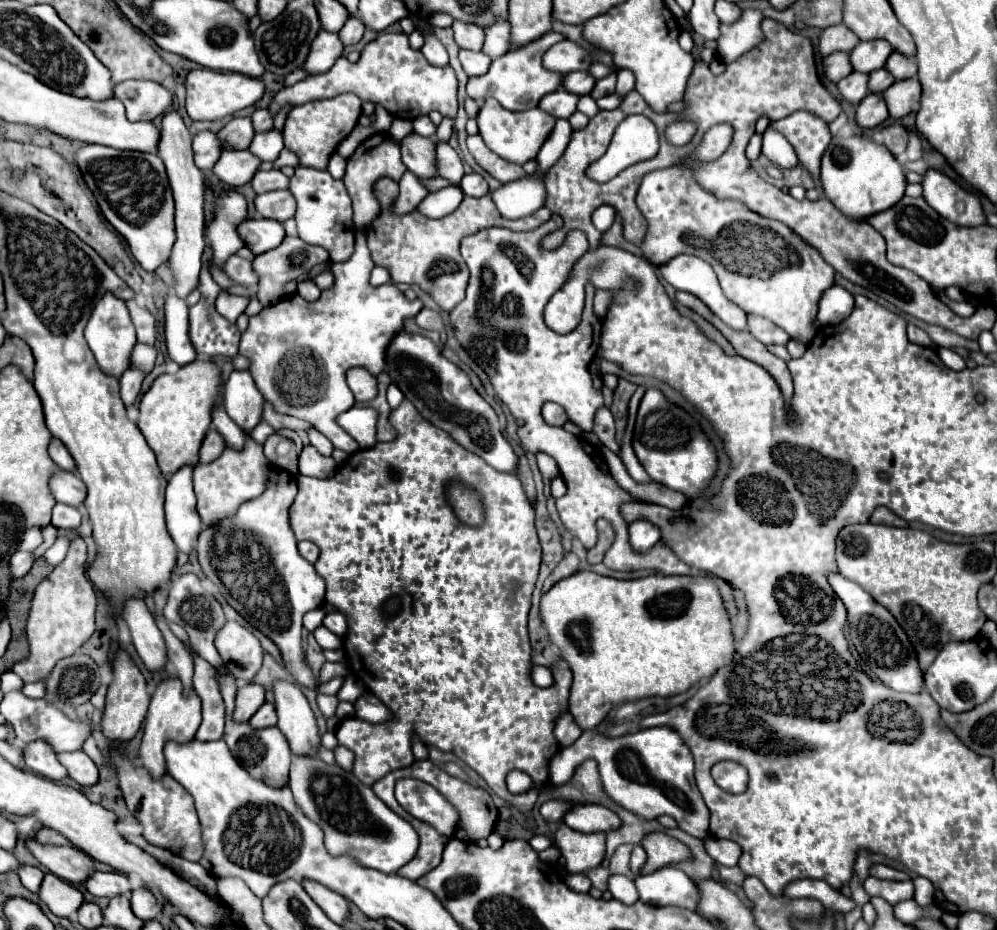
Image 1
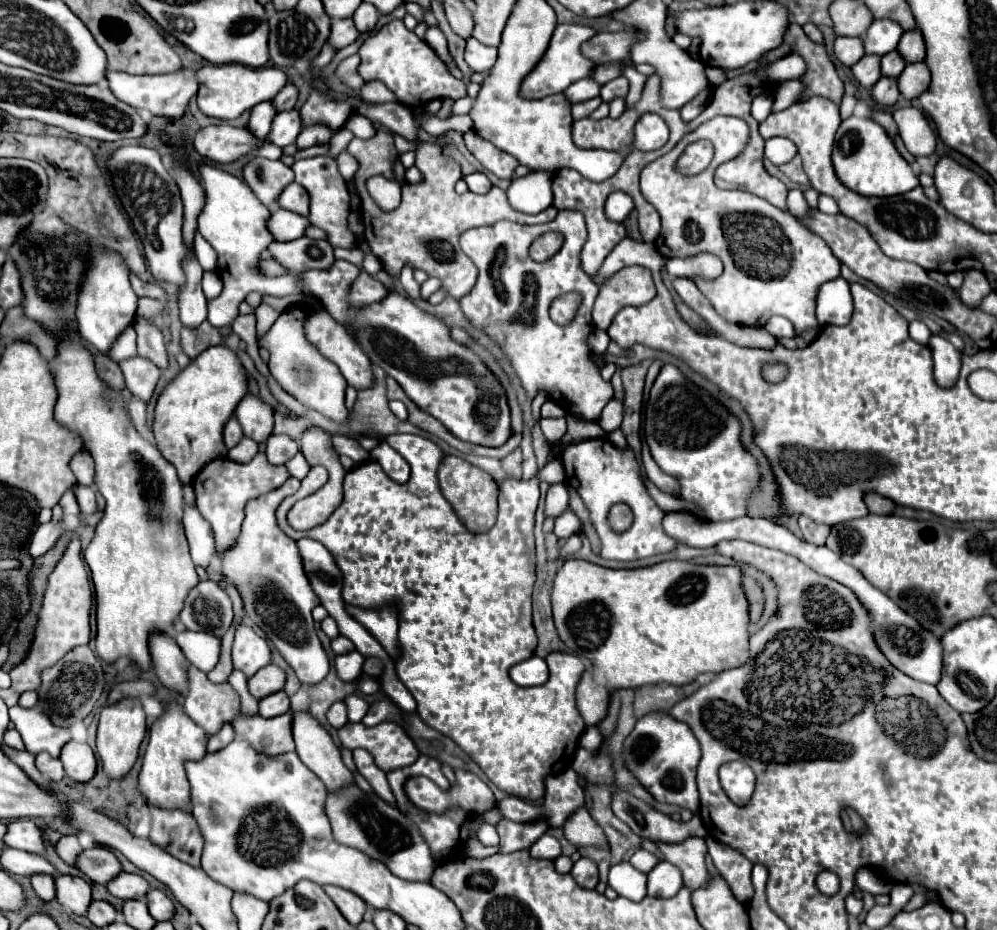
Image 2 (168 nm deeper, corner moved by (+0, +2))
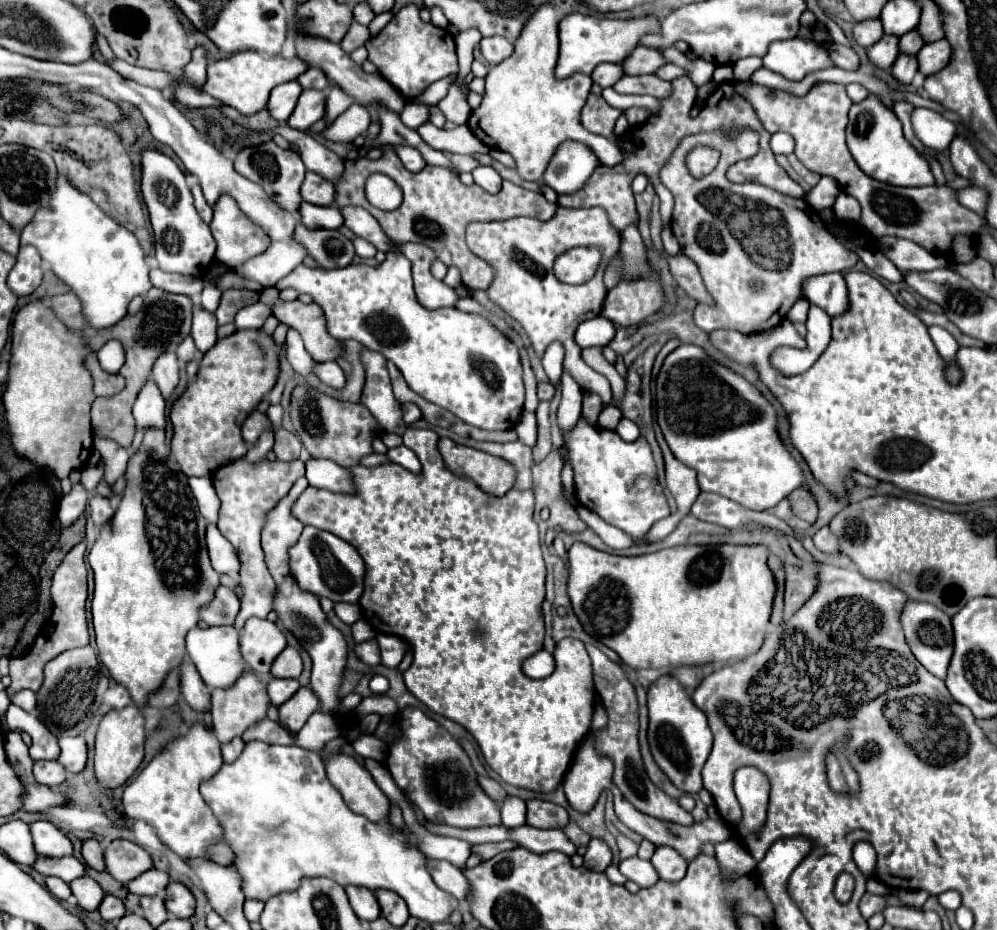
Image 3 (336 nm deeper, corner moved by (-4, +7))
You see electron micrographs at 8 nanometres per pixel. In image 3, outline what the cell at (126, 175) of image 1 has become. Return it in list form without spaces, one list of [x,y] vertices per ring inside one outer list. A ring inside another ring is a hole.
[[[158,151],[142,153],[142,195],[150,211],[156,239],[154,249],[160,269],[168,273],[204,277],[214,261],[214,237],[194,207],[194,197],[186,185],[184,173],[170,157]]]

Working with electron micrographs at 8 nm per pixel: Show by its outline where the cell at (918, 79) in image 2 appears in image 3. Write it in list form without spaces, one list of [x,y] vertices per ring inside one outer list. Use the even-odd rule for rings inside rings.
[[[946,39],[926,43],[918,53],[920,73],[932,75],[938,69],[944,69],[944,65],[948,65],[948,61],[950,61],[950,53],[952,53],[952,49],[950,49],[950,43]]]

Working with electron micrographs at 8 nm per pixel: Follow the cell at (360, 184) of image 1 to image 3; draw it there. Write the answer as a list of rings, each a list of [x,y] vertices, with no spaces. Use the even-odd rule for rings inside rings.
[[[374,173],[366,183],[366,197],[368,201],[384,211],[392,211],[402,203],[402,191],[394,181],[386,175]]]

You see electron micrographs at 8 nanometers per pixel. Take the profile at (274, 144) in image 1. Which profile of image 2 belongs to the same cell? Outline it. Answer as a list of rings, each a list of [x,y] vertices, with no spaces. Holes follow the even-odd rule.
[[[298,110],[280,112],[274,118],[274,126],[270,128],[270,134],[266,136],[266,140],[278,148],[284,148],[288,144],[294,144],[300,130],[302,130],[302,122],[300,122]]]

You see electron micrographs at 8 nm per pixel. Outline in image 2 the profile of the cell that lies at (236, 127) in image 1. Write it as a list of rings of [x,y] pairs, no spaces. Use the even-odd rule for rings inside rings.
[[[260,102],[260,104],[256,104],[256,106],[252,108],[246,130],[250,130],[256,138],[264,140],[266,134],[270,132],[270,122],[272,122],[274,116],[276,116],[274,106],[272,106],[270,102]]]

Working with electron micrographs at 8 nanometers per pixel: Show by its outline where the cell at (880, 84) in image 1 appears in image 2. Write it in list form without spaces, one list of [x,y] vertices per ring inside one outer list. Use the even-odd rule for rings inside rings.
[[[896,50],[882,56],[882,62],[880,62],[882,76],[888,76],[888,78],[898,78],[900,72],[904,70],[904,66],[906,66],[906,62],[900,58],[900,54]]]

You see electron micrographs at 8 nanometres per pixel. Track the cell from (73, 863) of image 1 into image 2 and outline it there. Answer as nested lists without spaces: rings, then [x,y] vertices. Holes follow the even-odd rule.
[[[94,846],[78,854],[76,868],[96,884],[108,884],[116,874],[122,872],[116,856],[104,846]]]

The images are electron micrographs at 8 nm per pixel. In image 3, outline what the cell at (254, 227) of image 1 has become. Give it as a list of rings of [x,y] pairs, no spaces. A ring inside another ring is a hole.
[[[302,203],[300,213],[302,213],[302,223],[310,229],[340,229],[344,225],[342,213],[336,205],[320,207],[312,203]]]

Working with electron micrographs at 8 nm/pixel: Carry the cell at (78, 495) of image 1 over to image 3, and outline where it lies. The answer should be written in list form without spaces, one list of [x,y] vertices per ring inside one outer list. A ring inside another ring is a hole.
[[[92,497],[90,499],[90,519],[94,521],[94,525],[106,525],[110,523],[114,517],[114,507],[110,505],[110,501],[106,497]]]

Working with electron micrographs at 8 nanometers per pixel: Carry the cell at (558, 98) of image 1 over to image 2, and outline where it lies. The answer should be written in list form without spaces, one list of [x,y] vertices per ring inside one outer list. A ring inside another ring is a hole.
[[[582,78],[580,82],[574,82],[572,86],[568,86],[564,90],[564,96],[570,104],[578,104],[598,96],[598,92],[600,92],[600,84],[596,84],[592,78]]]

